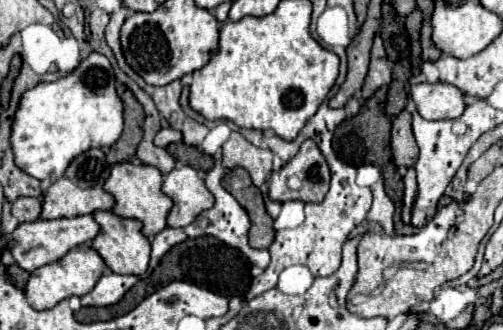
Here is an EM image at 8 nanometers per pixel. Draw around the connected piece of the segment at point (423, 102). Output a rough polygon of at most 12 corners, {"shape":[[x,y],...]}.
{"shape":[[414,84],[410,98],[426,120],[454,120],[464,94],[450,84]]}

